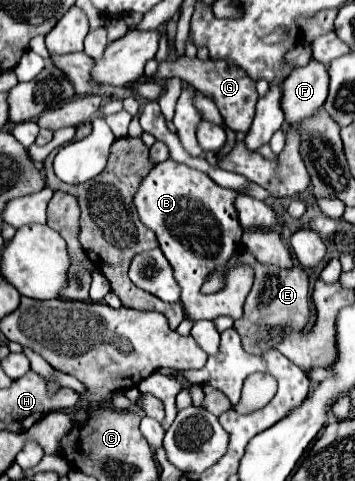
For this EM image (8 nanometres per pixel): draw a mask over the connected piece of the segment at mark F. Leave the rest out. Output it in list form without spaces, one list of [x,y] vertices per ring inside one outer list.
[[[314,58],[306,66],[292,70],[282,84],[282,110],[286,122],[294,124],[314,114],[328,98],[328,80],[326,64]]]

